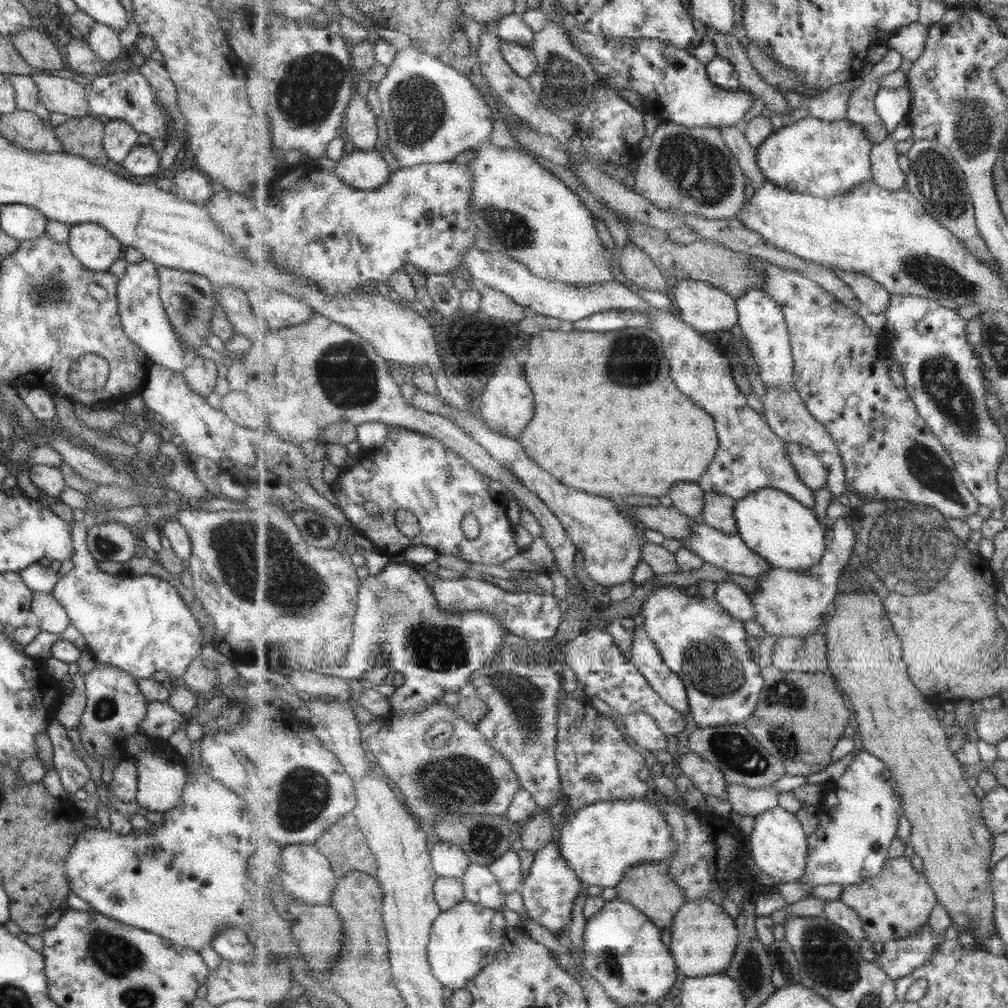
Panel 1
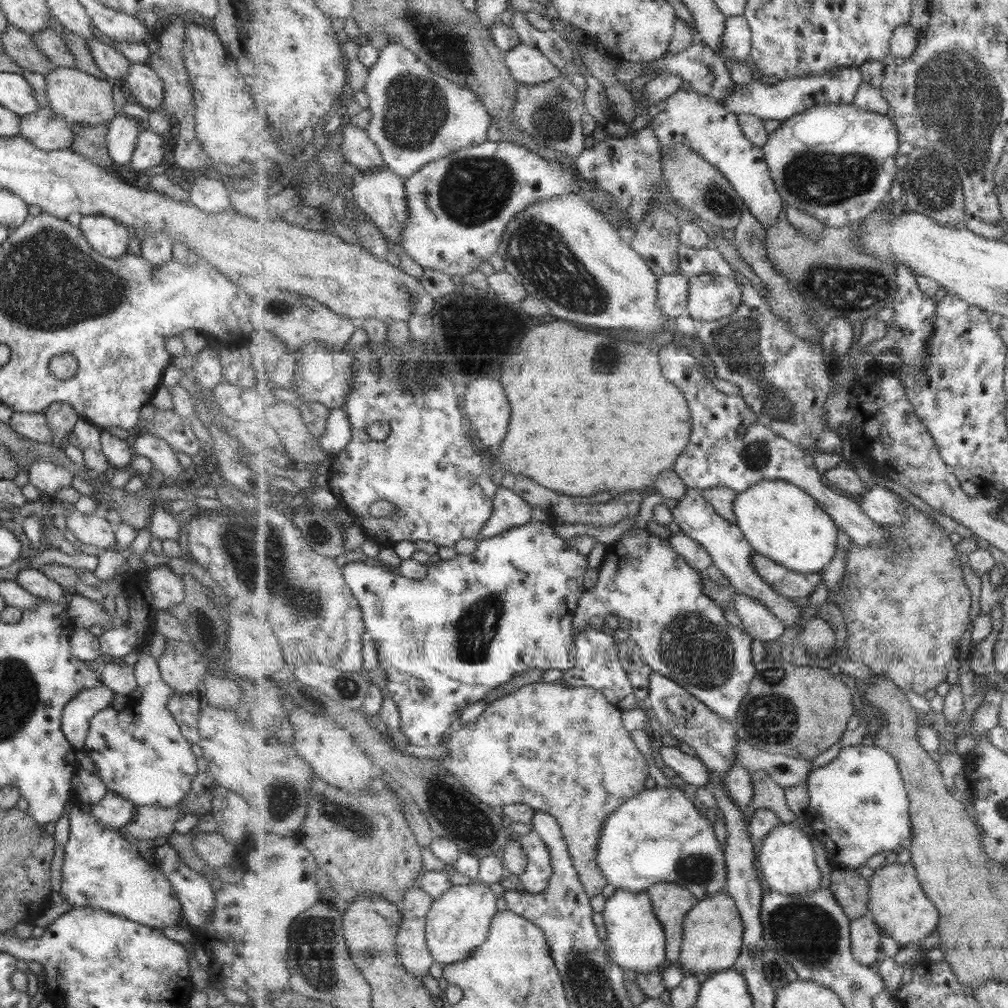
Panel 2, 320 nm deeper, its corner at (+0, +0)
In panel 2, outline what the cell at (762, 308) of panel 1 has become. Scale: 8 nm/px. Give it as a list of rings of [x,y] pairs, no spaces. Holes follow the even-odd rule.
[[[679,246],[679,262],[684,272],[692,275],[700,275],[707,273],[720,274],[726,277],[731,277],[737,282],[735,272],[731,268],[729,262],[725,262],[725,258],[719,250],[713,246],[707,248],[695,249],[689,246]]]

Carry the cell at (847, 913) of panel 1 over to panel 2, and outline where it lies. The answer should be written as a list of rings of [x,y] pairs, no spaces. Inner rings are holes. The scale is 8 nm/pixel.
[[[871,916],[851,921],[850,938],[855,959],[859,963],[875,968],[884,957],[881,949],[883,933]]]

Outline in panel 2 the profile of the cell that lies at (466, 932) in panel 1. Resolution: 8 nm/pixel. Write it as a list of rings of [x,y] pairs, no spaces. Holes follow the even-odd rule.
[[[471,882],[453,885],[446,893],[434,899],[430,913],[426,916],[427,946],[435,962],[441,967],[468,960],[475,950],[487,942],[497,911],[497,887]]]

